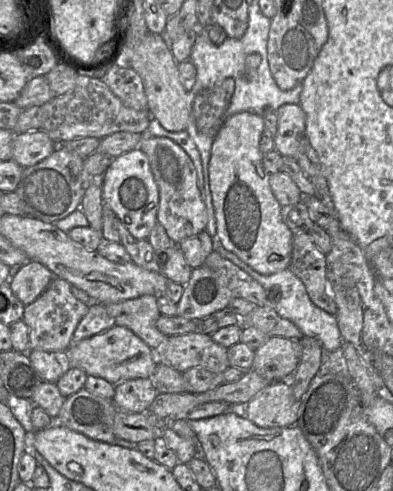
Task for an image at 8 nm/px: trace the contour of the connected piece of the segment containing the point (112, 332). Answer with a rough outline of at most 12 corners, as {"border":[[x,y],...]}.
{"border":[[127,327],[71,344],[70,366],[113,385],[149,378],[157,356]]}

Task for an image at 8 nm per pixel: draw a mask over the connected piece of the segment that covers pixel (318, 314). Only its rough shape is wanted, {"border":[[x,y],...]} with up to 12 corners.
{"border":[[227,250],[215,251],[265,289],[269,307],[316,338],[325,352],[341,348],[335,316],[313,304],[289,268],[260,274]]}

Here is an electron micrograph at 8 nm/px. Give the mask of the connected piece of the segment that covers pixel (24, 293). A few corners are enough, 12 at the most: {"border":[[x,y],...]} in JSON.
{"border":[[28,260],[10,279],[26,306],[44,292],[53,273]]}

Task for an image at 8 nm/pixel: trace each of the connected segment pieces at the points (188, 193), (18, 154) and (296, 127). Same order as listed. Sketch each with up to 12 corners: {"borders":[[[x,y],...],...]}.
{"borders":[[[142,134],[172,242],[205,231],[195,166],[176,142]],[[42,130],[15,133],[12,159],[23,168],[58,145]],[[284,104],[274,149],[296,160],[306,136],[306,114],[299,104]]]}

